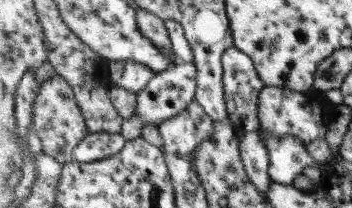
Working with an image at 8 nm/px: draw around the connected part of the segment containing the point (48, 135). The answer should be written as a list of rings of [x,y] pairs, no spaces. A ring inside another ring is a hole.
[[[51,69],[41,74],[40,91],[34,104],[33,128],[43,143],[43,150],[59,162],[74,161],[74,150],[78,144],[90,133],[84,114],[79,106],[74,88],[59,73]]]

